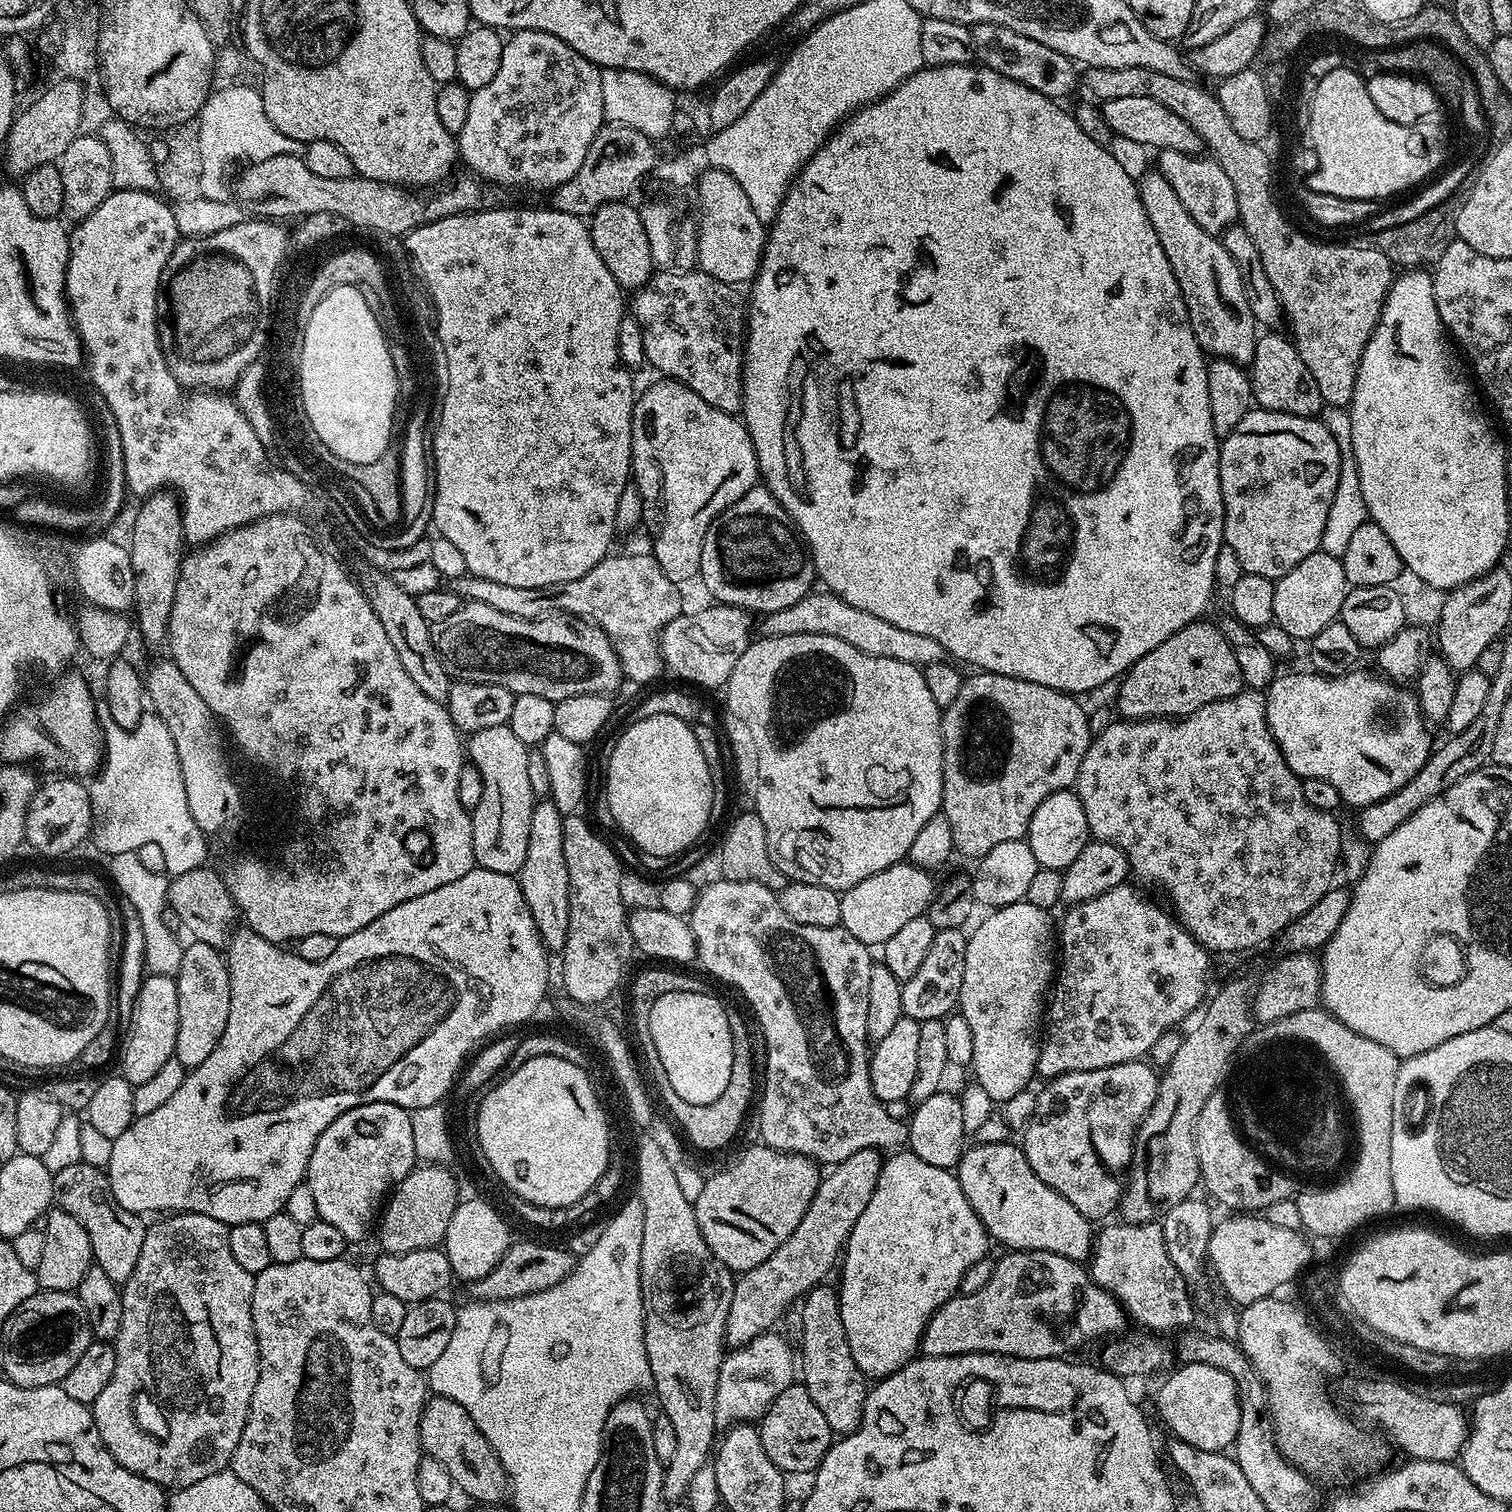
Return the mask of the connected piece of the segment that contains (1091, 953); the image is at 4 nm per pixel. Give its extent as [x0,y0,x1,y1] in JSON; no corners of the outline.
[1036,884,1208,1077]

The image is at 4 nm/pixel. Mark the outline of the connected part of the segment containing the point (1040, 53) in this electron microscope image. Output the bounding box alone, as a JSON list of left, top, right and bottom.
[971,24,1078,98]

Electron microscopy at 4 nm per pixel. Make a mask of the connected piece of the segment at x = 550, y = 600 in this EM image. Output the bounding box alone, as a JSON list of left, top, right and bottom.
[455,554,681,684]

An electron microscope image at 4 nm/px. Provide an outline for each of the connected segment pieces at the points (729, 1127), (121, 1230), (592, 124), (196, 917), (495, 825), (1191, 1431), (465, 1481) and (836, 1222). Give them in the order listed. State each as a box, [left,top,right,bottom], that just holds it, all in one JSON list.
[[665,1015,752,1152],[52,1163,146,1286],[458,28,605,194],[167,866,238,948],[466,723,534,876],[1156,1362,1240,1452],[420,1395,509,1504],[724,1148,885,1349]]

